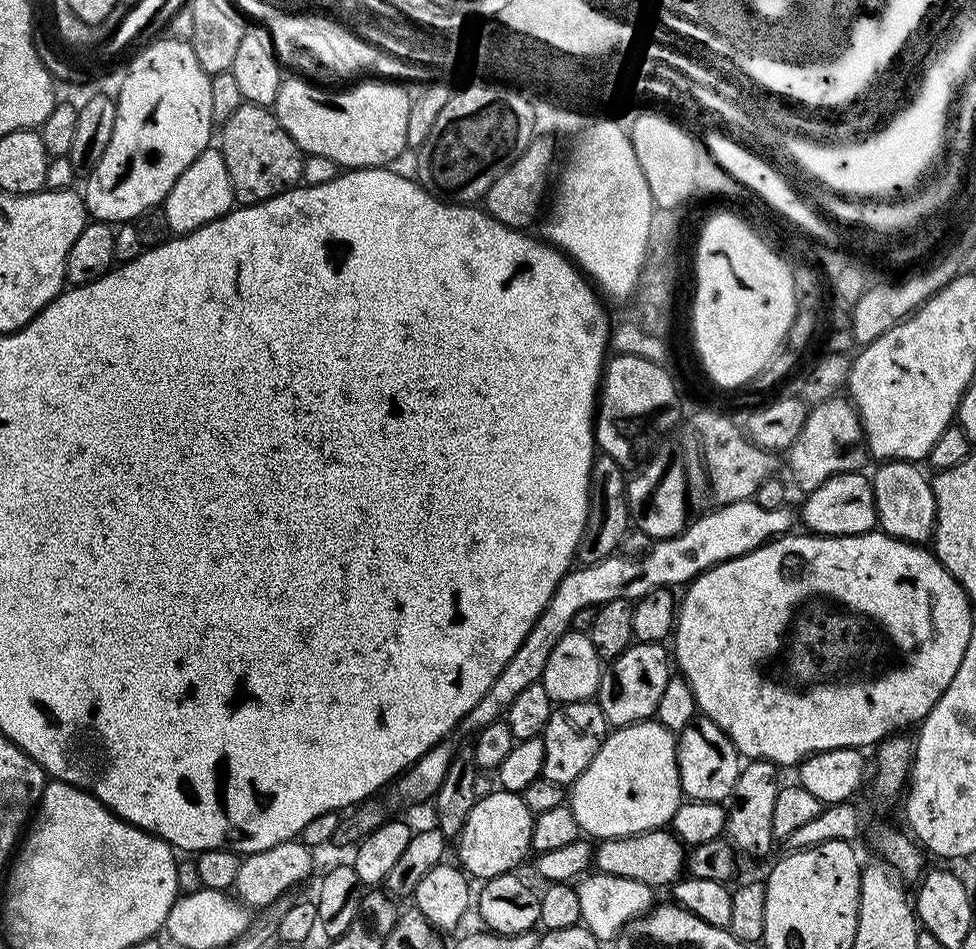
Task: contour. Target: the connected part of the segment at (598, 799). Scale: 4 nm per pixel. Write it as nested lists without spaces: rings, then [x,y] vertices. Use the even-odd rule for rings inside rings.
[[[655,719],[609,731],[594,762],[570,788],[570,807],[581,833],[592,838],[633,836],[671,825],[682,802],[676,742],[674,733]]]

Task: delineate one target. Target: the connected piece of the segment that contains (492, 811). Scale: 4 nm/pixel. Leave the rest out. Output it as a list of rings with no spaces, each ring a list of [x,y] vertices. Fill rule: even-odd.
[[[495,791],[477,799],[470,810],[470,818],[466,818],[466,824],[454,840],[457,856],[455,859],[459,867],[477,882],[492,880],[496,876],[516,870],[532,847],[530,834],[534,817],[530,810],[526,810],[523,795],[519,792]]]

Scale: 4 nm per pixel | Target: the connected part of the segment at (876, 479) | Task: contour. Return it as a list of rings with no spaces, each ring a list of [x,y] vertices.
[[[889,460],[879,466],[881,468],[870,476],[879,531],[896,540],[905,540],[907,544],[923,545],[931,541],[936,531],[936,503],[931,479],[927,475],[924,477],[915,463],[906,460]]]

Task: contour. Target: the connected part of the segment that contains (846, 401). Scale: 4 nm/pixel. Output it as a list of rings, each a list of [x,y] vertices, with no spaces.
[[[837,394],[825,401],[811,405],[798,438],[786,450],[788,472],[804,494],[822,486],[834,475],[859,472],[864,459],[869,459],[868,446],[864,442],[864,427],[855,404],[847,395]]]

